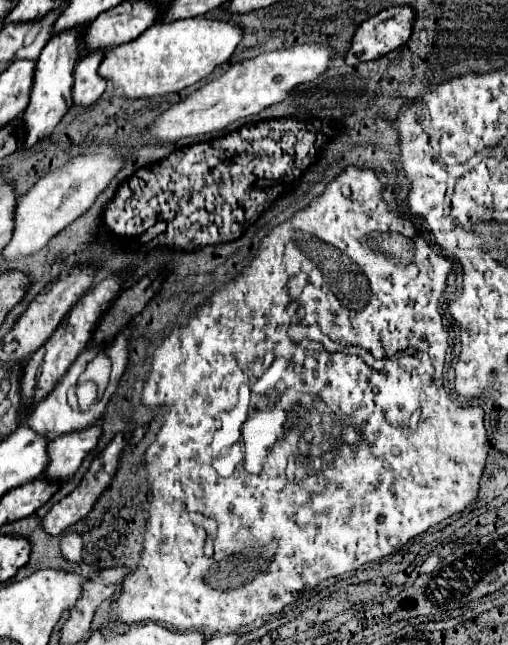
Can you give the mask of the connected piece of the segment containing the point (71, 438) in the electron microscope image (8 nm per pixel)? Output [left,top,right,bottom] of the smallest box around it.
[46,421,102,479]

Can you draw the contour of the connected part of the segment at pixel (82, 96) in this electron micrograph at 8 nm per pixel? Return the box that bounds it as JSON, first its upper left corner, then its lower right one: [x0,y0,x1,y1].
[72,51,106,105]

